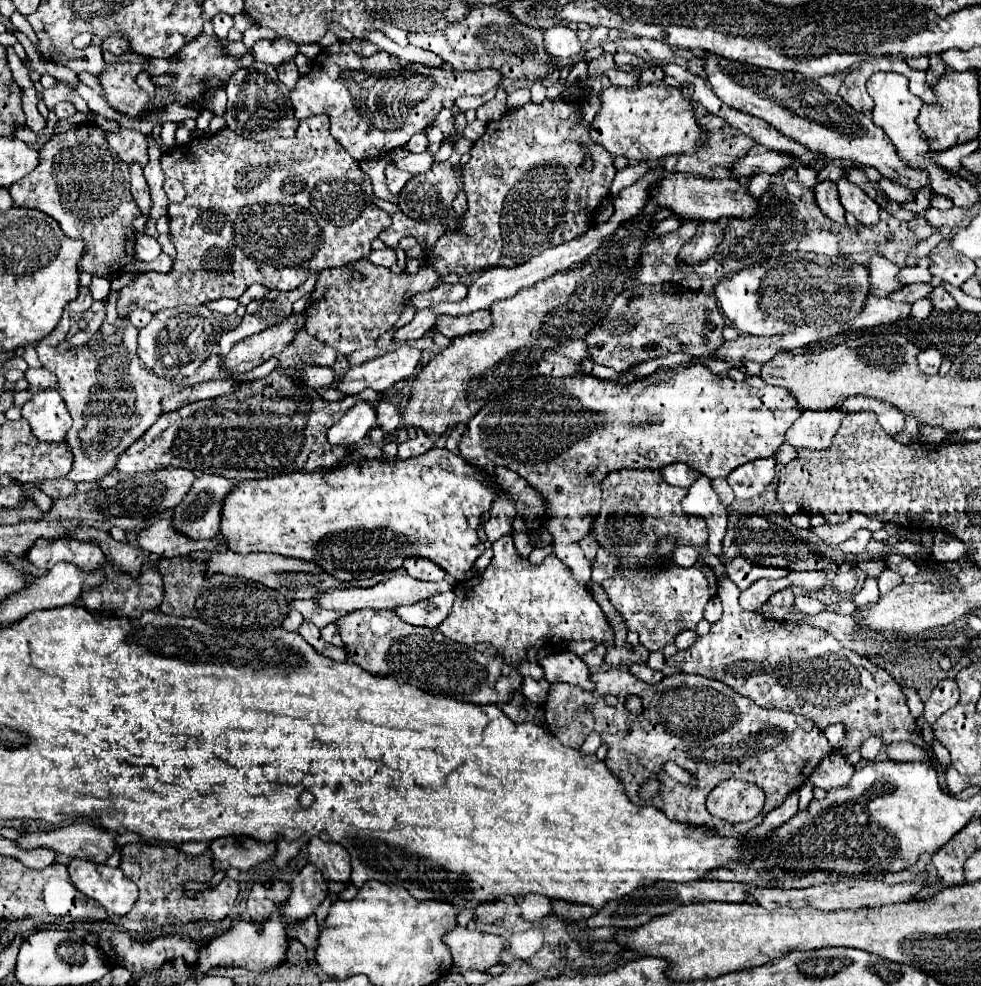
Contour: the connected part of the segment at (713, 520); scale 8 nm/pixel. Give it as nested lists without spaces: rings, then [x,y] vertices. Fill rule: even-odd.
[[[700,476],[694,482],[694,486],[688,490],[688,496],[682,500],[682,508],[688,514],[704,516],[710,530],[708,548],[712,554],[718,556],[722,552],[722,538],[726,534],[728,512],[720,502],[718,494],[712,490],[710,480],[706,476]]]

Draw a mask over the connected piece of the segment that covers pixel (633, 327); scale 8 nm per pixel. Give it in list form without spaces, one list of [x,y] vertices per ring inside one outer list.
[[[674,282],[642,286],[634,284],[624,290],[608,308],[608,316],[584,336],[592,362],[604,364],[616,372],[624,372],[646,360],[670,354],[688,352],[694,358],[708,358],[722,344],[726,320],[716,304],[716,298],[702,290],[688,290]]]

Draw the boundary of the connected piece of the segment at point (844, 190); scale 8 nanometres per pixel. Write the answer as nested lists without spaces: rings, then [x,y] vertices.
[[[838,180],[838,192],[840,192],[840,204],[846,212],[854,214],[854,218],[862,226],[874,226],[880,222],[880,206],[866,196],[864,190],[856,188],[856,184],[850,184],[848,180]]]

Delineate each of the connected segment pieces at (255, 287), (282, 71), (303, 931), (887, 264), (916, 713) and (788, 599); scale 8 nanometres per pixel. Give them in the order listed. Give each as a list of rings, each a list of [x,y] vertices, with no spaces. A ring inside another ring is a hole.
[[[252,284],[246,292],[238,299],[240,305],[247,306],[253,300],[262,300],[268,294],[268,288],[264,288],[262,284]]]
[[[284,62],[282,66],[278,66],[278,78],[288,90],[292,90],[296,86],[296,80],[300,78],[296,64],[294,62]]]
[[[308,916],[308,920],[300,920],[298,926],[290,926],[288,930],[288,938],[294,938],[298,942],[302,942],[306,946],[306,950],[316,948],[316,934],[318,934],[318,924],[316,924],[316,916]]]
[[[870,256],[868,262],[864,262],[864,266],[870,272],[870,294],[872,296],[888,296],[902,288],[900,282],[896,280],[900,266],[892,264],[890,260],[880,258],[880,256]]]
[[[902,688],[902,692],[904,692],[904,696],[906,696],[906,702],[908,702],[908,708],[910,708],[912,716],[914,716],[914,718],[920,718],[922,712],[924,712],[924,704],[922,704],[920,696],[918,696],[912,688]]]
[[[792,588],[780,590],[780,592],[772,594],[768,602],[774,604],[774,606],[792,606],[792,604],[794,604],[794,592],[792,592]]]

